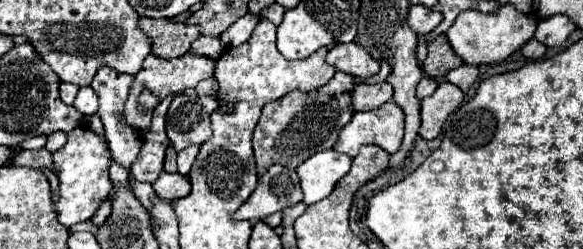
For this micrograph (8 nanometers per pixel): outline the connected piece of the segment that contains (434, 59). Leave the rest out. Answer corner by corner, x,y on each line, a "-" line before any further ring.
446,34
436,36
434,42
428,44
428,56
422,64
422,70
430,78
444,78
452,68
460,66
462,58
456,56
450,42
446,40

